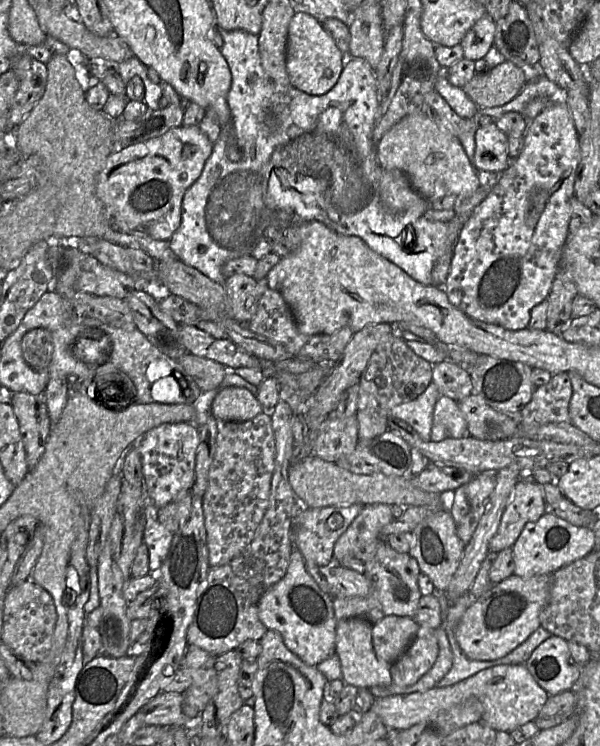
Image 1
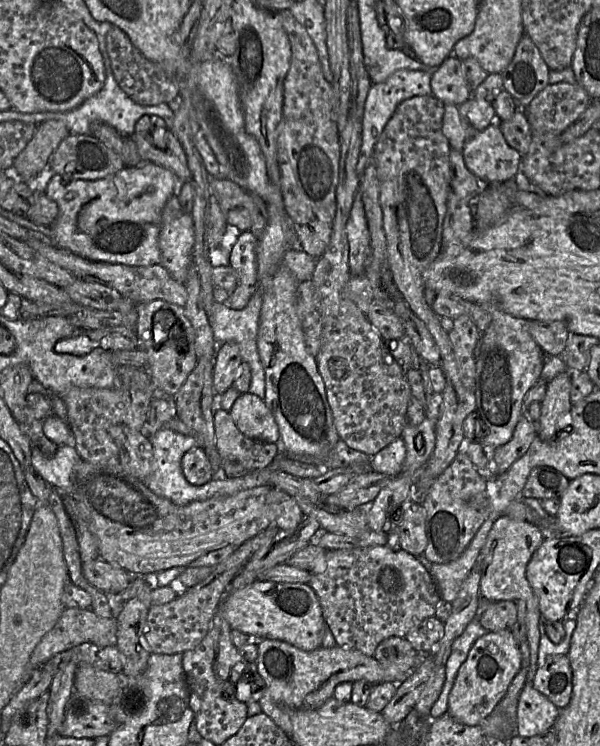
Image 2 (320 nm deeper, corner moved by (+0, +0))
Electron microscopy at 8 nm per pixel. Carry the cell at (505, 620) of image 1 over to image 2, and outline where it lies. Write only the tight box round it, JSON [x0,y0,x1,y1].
[448,632,521,725]

